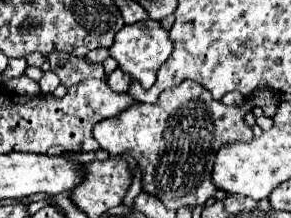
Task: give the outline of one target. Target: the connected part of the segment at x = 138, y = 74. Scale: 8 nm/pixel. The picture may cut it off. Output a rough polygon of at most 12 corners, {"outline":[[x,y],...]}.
{"outline":[[161,21],[125,25],[109,55],[145,89],[173,43]]}

